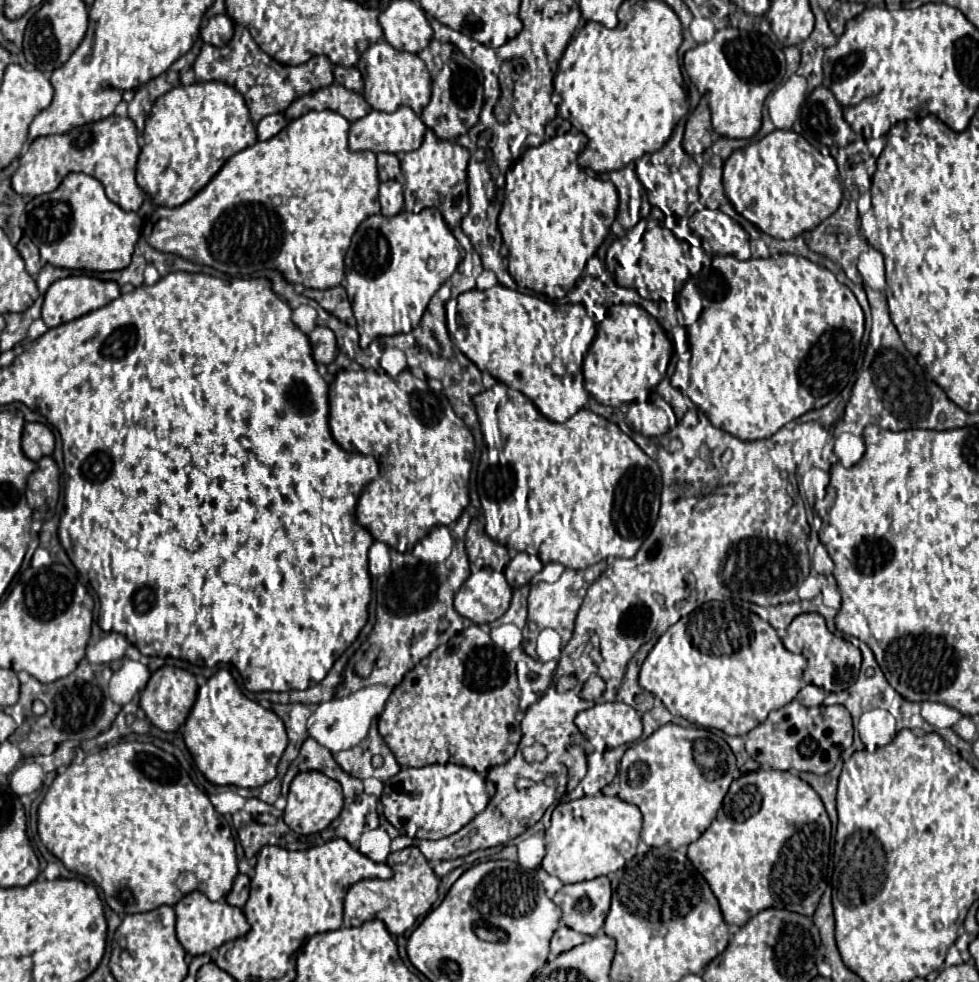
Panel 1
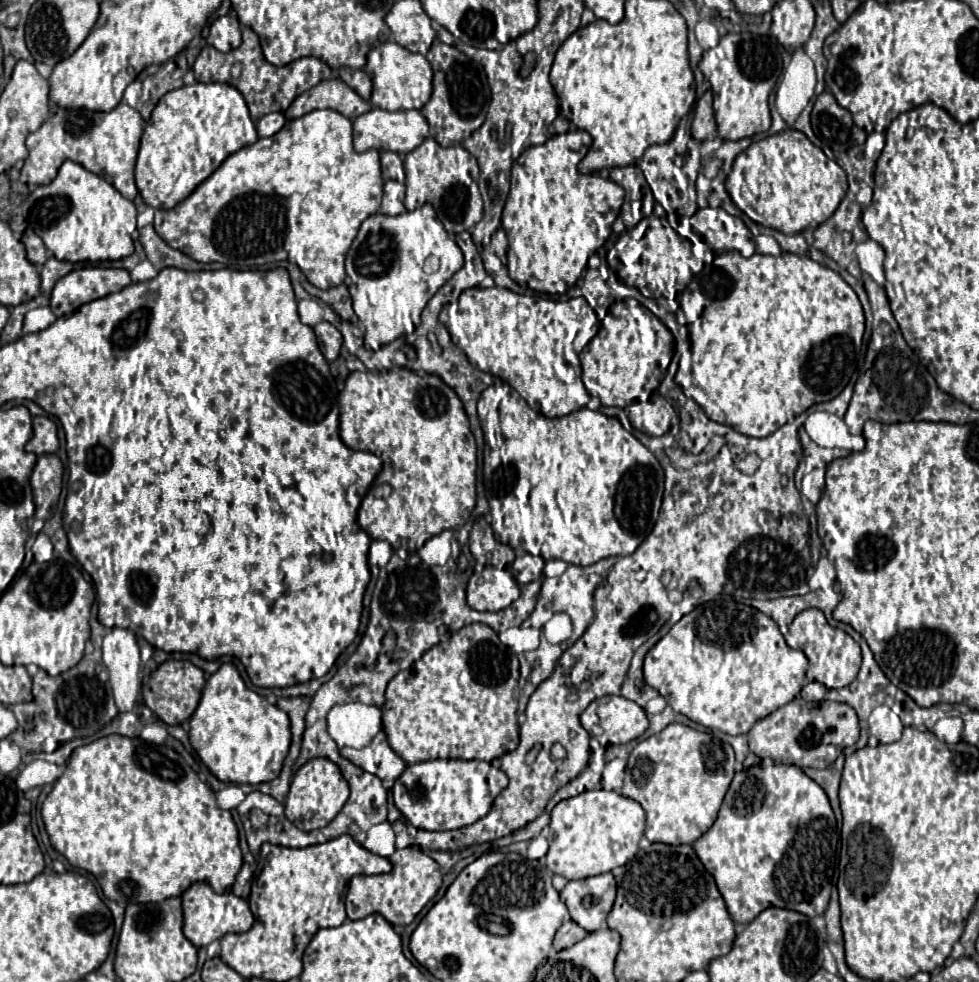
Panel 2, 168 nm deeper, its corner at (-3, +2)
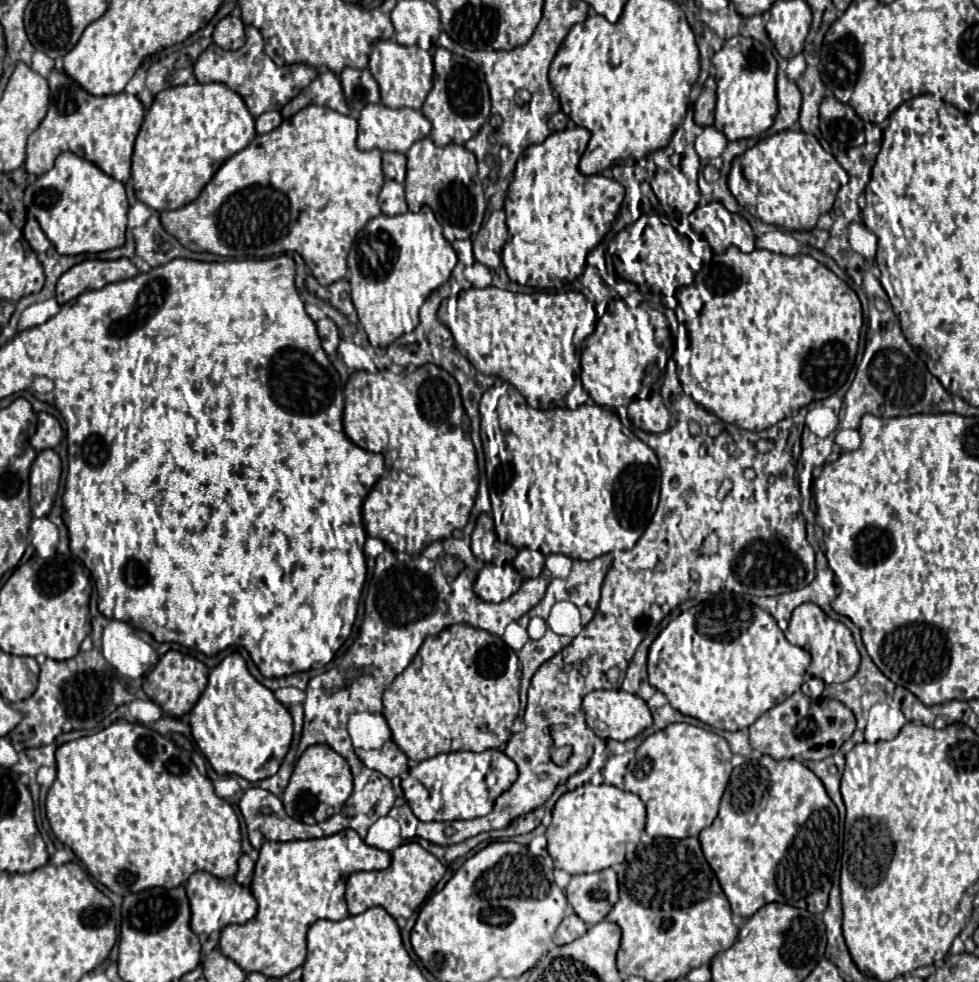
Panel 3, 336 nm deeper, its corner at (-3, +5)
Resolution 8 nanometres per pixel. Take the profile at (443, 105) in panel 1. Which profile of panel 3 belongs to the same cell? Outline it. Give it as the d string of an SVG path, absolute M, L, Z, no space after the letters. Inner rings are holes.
M438 46L434 50L434 86L422 106L422 114L432 122L430 138L436 146L468 142L490 116L490 96L480 66Z

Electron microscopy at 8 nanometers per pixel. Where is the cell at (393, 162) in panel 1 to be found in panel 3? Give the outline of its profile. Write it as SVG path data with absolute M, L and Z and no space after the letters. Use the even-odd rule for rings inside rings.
M384 152L382 154L382 170L390 180L404 182L406 176L406 156L400 152Z

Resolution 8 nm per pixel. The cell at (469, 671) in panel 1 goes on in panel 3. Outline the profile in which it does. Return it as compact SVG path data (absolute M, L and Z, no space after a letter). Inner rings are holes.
M454 624L436 636L428 636L410 666L392 680L384 692L382 716L392 730L392 740L396 746L416 762L458 750L498 750L512 736L512 722L520 710L518 690L520 660L514 650L506 646L502 638L486 630L474 628L470 624Z

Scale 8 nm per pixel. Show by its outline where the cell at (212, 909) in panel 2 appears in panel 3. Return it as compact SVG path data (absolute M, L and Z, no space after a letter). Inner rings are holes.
M194 872L186 882L186 894L190 900L190 928L194 934L212 934L220 932L222 928L230 924L246 924L256 916L256 900L252 892L240 884L236 884L234 878L220 880L214 878L208 872Z

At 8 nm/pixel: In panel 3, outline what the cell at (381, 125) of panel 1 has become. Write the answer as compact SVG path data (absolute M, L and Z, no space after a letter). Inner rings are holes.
M366 104L358 116L358 148L360 150L396 150L396 152L408 152L408 148L430 136L430 120L420 112L412 108L388 108L384 104Z

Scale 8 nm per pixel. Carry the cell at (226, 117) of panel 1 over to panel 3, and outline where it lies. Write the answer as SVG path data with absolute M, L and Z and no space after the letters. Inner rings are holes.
M182 84L162 90L148 110L132 154L136 198L154 210L176 210L192 202L216 170L256 136L254 118L242 96L226 84Z

